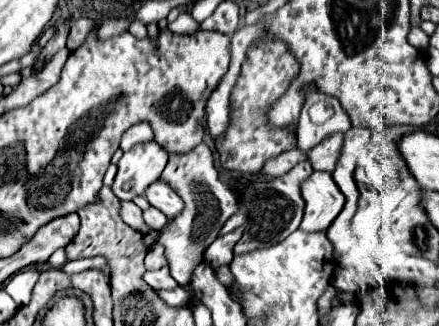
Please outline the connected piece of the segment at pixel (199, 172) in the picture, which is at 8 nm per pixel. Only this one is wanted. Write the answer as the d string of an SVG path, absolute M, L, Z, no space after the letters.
M201 143L197 149L185 153L185 155L169 155L169 163L161 175L161 179L167 179L177 193L181 193L185 201L185 209L181 215L177 215L173 221L161 230L157 239L159 245L165 247L165 255L169 259L169 269L177 283L183 287L191 281L193 269L203 261L203 253L207 245L211 245L225 221L239 211L237 205L237 185L223 183L217 179L217 169L213 165L213 153L211 149Z

